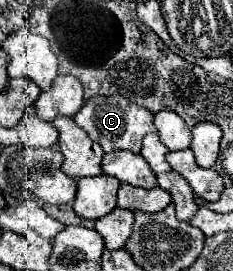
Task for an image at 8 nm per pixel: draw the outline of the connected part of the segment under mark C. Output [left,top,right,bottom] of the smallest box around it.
[74,95,156,153]

